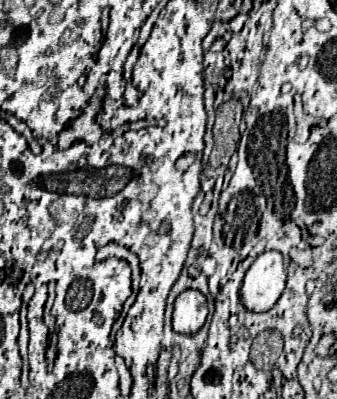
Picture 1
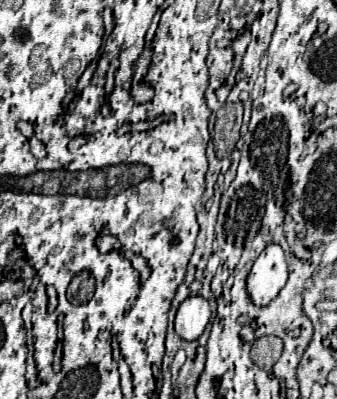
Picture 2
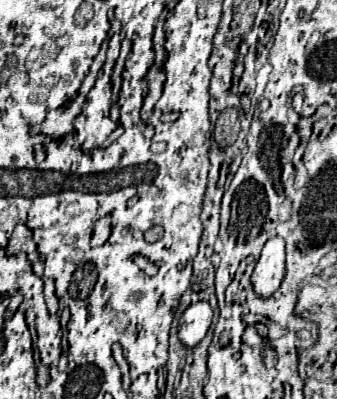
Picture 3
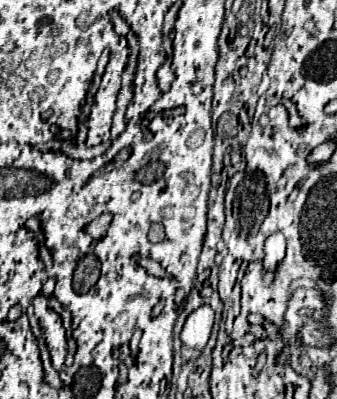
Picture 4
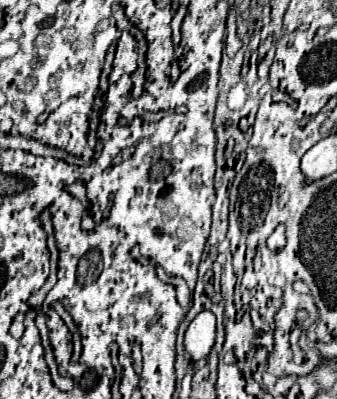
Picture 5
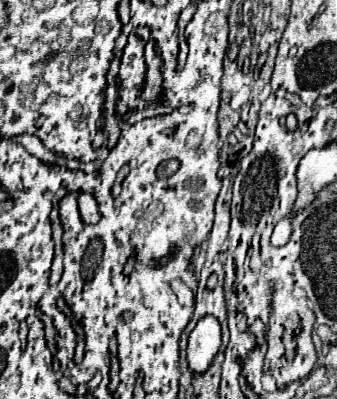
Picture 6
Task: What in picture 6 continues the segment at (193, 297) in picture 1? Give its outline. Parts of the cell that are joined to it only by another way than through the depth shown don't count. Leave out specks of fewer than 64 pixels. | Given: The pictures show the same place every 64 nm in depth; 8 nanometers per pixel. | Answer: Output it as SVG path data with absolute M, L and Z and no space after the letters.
M204 316L188 338L188 366L194 374L202 374L214 362L222 344L220 324L214 316Z

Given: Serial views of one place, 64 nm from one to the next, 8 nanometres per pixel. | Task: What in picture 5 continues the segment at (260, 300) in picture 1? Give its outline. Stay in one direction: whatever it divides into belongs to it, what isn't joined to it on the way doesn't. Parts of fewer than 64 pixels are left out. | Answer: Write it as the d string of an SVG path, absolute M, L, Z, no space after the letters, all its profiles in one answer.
M280 224L280 226L276 226L276 230L270 234L270 238L268 238L268 248L282 248L284 244L286 244L286 228L284 228L284 224Z

